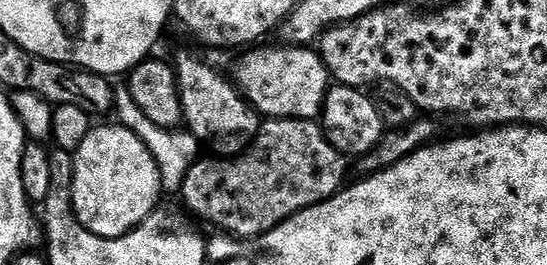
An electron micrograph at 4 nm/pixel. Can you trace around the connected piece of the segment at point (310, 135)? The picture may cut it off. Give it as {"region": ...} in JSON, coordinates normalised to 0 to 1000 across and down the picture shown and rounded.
{"region":[[[488,449],[475,460],[470,517],[444,581],[422,596],[378,596],[386,600],[366,596],[336,668],[331,717],[335,766],[358,830],[373,826],[375,838],[402,857],[411,883],[431,887],[437,902],[472,906],[473,891],[486,887],[545,796],[598,762],[631,691],[629,589],[598,528],[589,475],[565,449]]]}

